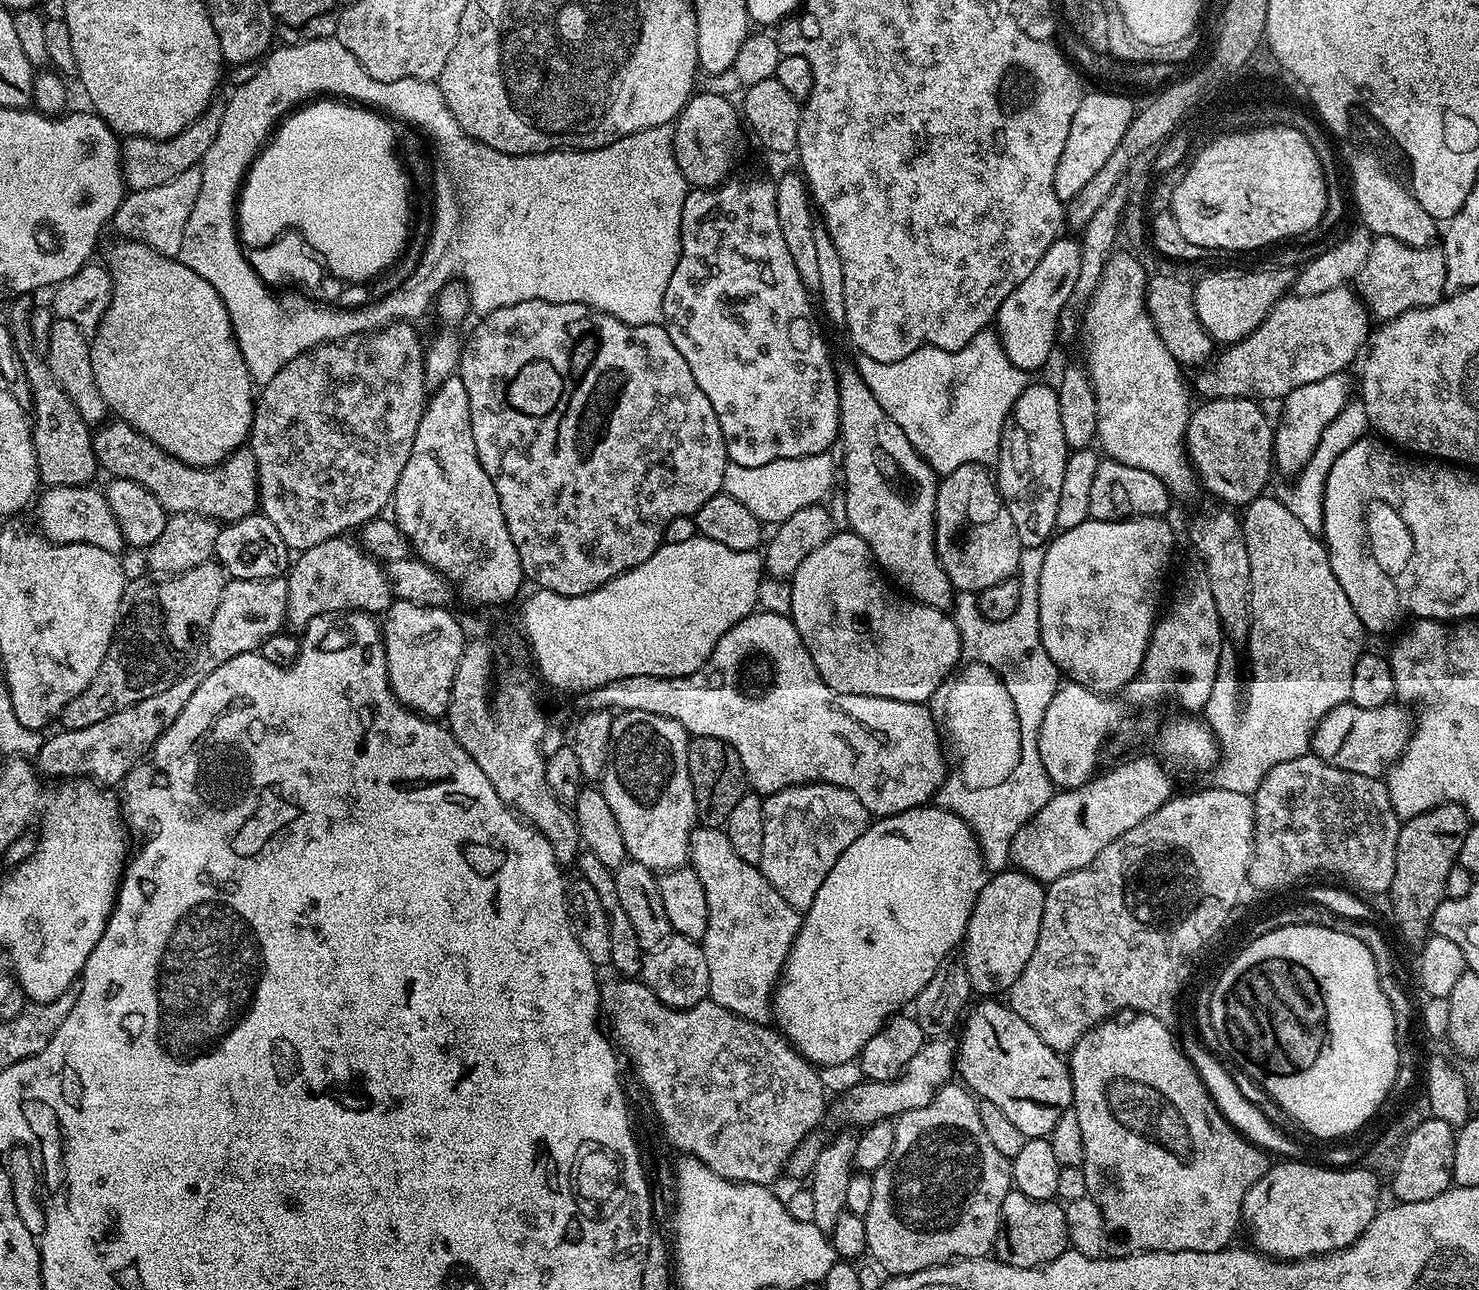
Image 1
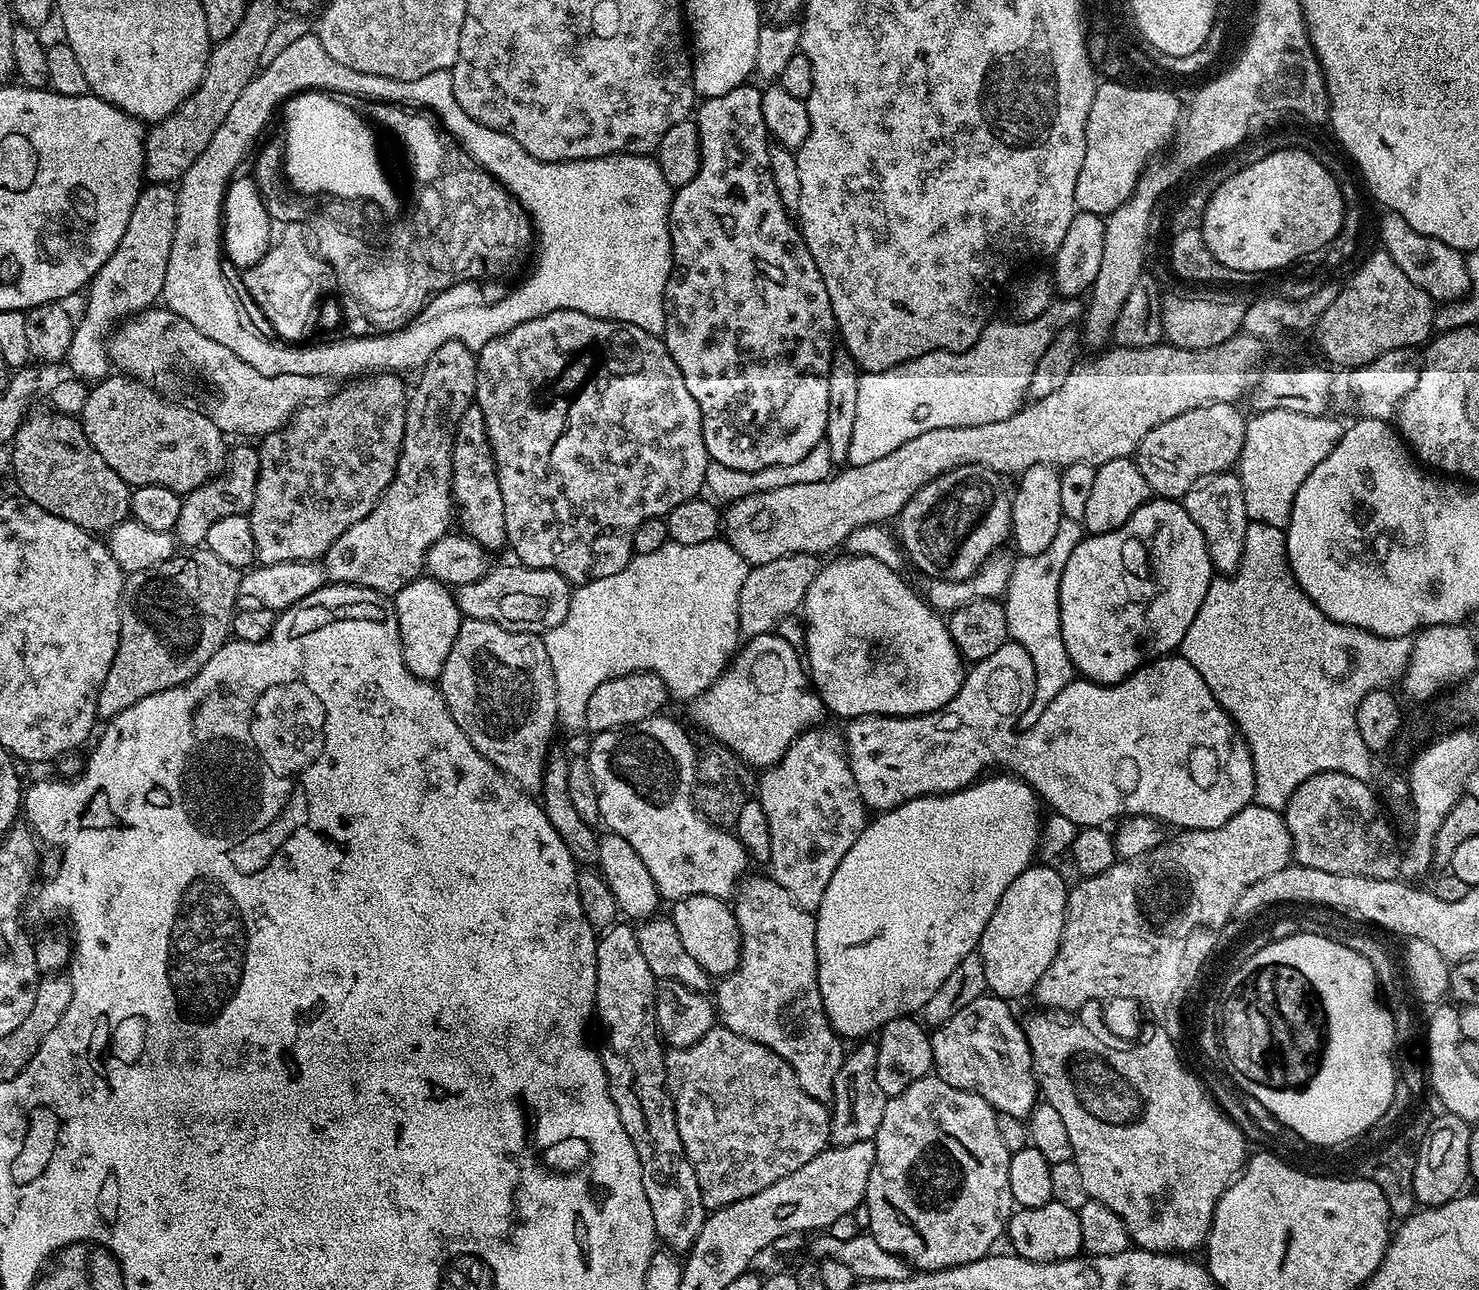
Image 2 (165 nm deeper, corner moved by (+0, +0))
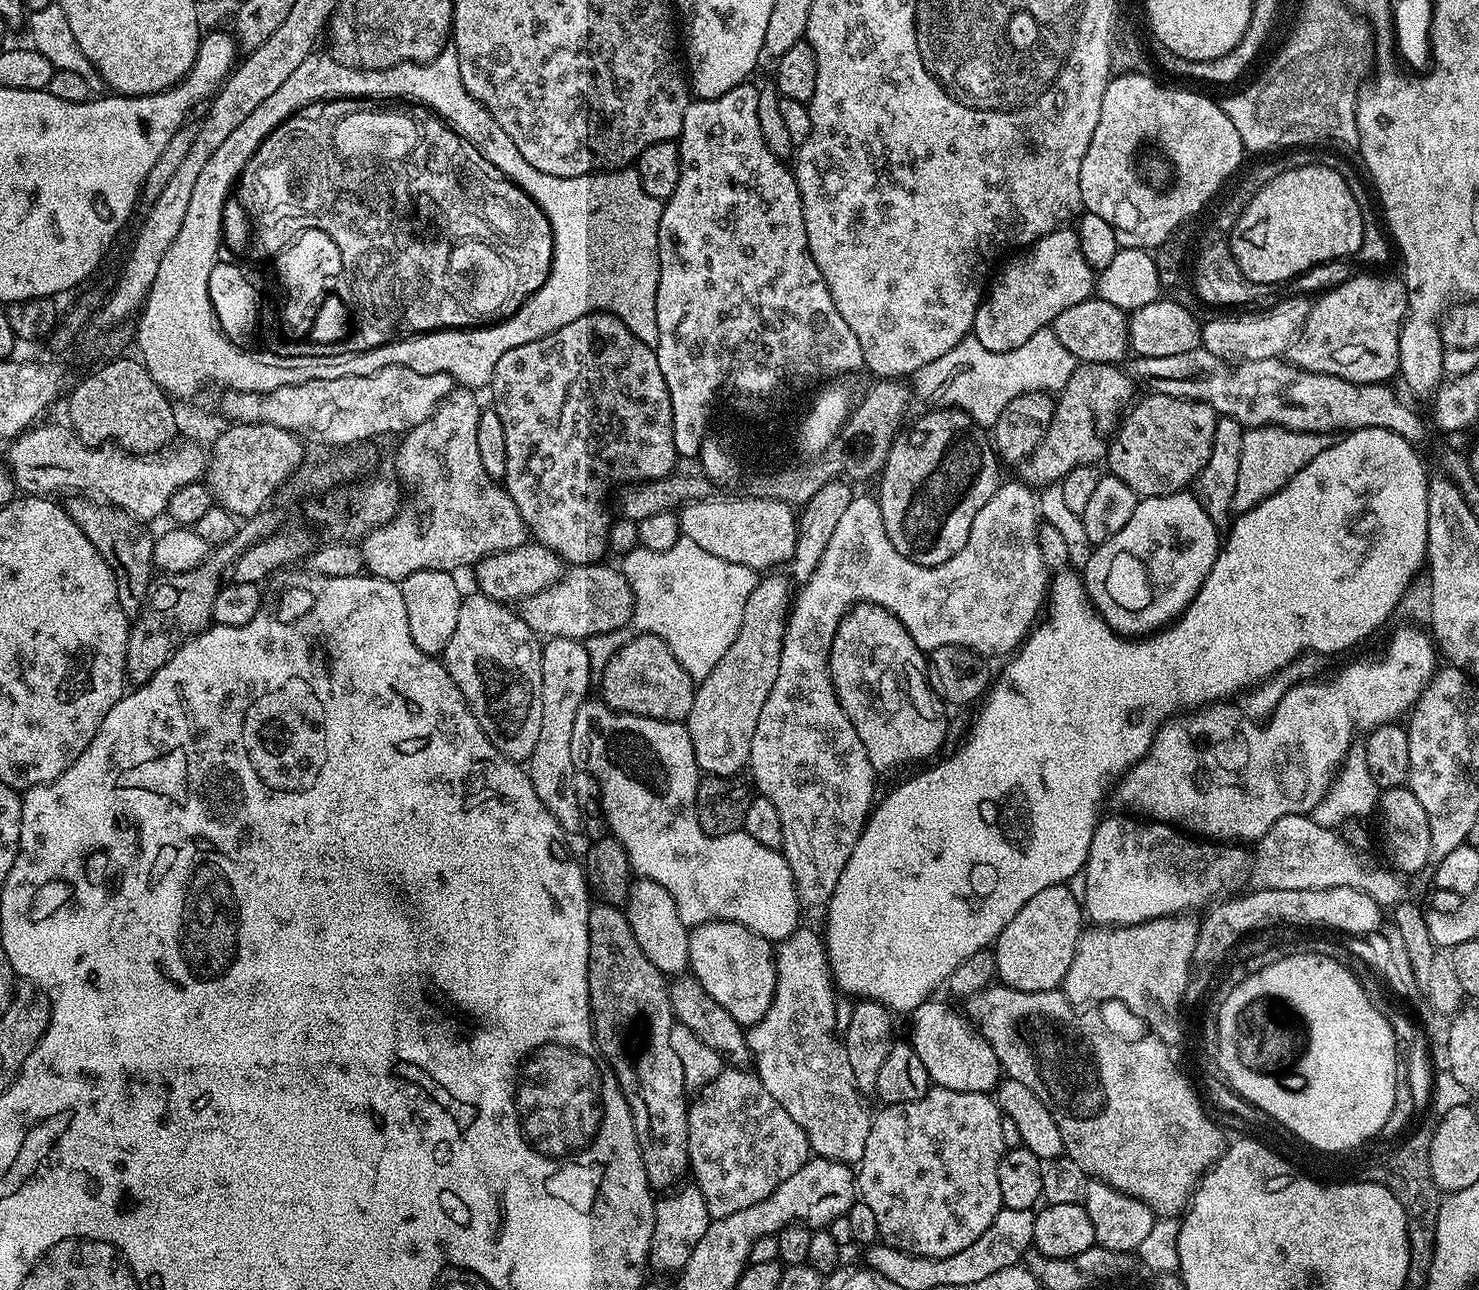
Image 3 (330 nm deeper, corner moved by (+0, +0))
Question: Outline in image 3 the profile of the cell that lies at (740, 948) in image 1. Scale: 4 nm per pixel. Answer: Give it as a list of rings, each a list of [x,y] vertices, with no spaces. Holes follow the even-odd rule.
[[[801,926],[797,928],[794,934],[790,934],[787,940],[779,941],[774,955],[776,958],[776,992],[772,996],[772,1005],[768,1013],[764,1015],[763,1020],[759,1020],[757,1024],[751,1025],[746,1032],[748,1045],[752,1051],[754,1071],[756,1075],[759,1076],[762,1086],[766,1086],[766,1090],[770,1090],[770,1094],[774,1094],[774,1098],[780,1103],[782,1108],[786,1110],[786,1114],[790,1114],[790,1118],[794,1118],[794,1122],[798,1122],[798,1126],[802,1126],[802,1130],[808,1136],[809,1149],[811,1149],[817,1157],[826,1160],[837,1160],[849,1166],[859,1165],[860,1159],[862,1158],[862,1150],[866,1150],[866,1137],[870,1134],[873,1113],[871,1111],[868,1112],[867,1106],[864,1105],[865,1097],[856,1086],[854,1070],[850,1070],[850,1058],[846,1058],[844,1042],[838,1035],[838,1028],[836,1032],[837,993],[834,991],[832,968],[828,964],[828,949],[825,941],[822,939],[821,933],[819,936],[814,929]]]

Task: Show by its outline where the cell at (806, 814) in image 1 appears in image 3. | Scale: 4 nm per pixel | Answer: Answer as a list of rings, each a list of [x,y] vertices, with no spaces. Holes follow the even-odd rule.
[[[1017,482],[1017,484],[1001,483],[1000,487],[996,489],[996,493],[990,498],[990,502],[986,502],[986,506],[982,506],[982,510],[978,510],[978,518],[974,518],[972,529],[966,538],[966,546],[962,546],[962,550],[958,550],[958,554],[954,554],[954,558],[950,558],[938,566],[922,566],[914,563],[910,558],[898,554],[898,550],[894,550],[894,542],[890,542],[890,534],[886,534],[879,499],[872,497],[871,500],[868,496],[853,495],[849,509],[845,511],[844,517],[838,521],[838,527],[834,530],[833,537],[830,538],[830,546],[826,546],[826,554],[822,554],[822,562],[818,562],[818,566],[812,577],[808,579],[808,583],[799,589],[800,592],[795,597],[788,613],[788,623],[784,625],[784,649],[780,655],[778,678],[774,678],[774,686],[762,706],[762,714],[758,714],[758,726],[754,726],[754,742],[750,742],[748,768],[750,773],[752,772],[753,781],[751,780],[751,783],[754,785],[755,791],[759,795],[770,798],[770,802],[774,802],[778,814],[782,817],[782,836],[784,838],[782,851],[790,870],[794,874],[796,893],[800,895],[800,899],[805,905],[827,905],[828,899],[834,894],[834,886],[838,886],[838,878],[842,878],[842,870],[846,870],[846,862],[850,862],[850,854],[854,850],[858,838],[864,832],[864,825],[867,824],[868,817],[874,807],[874,801],[877,799],[876,779],[878,779],[878,773],[872,767],[870,754],[866,754],[866,746],[862,746],[862,738],[858,738],[858,730],[852,725],[846,710],[838,702],[836,691],[832,685],[832,675],[828,669],[828,659],[832,653],[832,643],[836,637],[840,621],[844,619],[846,613],[852,611],[857,605],[880,605],[887,612],[900,619],[902,626],[906,626],[910,638],[914,638],[920,651],[925,654],[931,654],[936,648],[948,645],[959,646],[969,653],[975,653],[980,658],[1004,655],[1007,657],[1013,650],[1019,649],[1022,641],[1029,635],[1030,629],[1037,623],[1042,612],[1042,605],[1050,592],[1050,569],[1043,562],[1043,554],[1039,544],[1042,527],[1040,508],[1036,505],[1036,496],[1032,492],[1035,491],[1023,482]]]

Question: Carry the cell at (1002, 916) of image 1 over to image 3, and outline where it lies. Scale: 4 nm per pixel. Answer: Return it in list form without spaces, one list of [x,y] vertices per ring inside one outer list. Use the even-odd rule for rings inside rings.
[[[1068,884],[1050,886],[1042,890],[1042,894],[1034,894],[1034,898],[1010,918],[994,945],[996,974],[1001,985],[1027,992],[1050,992],[1063,985],[1086,924],[1081,901],[1070,889]]]

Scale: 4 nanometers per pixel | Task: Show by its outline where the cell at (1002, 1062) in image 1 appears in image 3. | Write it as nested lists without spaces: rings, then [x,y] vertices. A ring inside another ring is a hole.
[[[936,999],[922,1001],[910,1013],[910,1043],[918,1058],[922,1058],[922,1066],[926,1066],[929,1081],[937,1088],[991,1093],[1002,1079],[1002,1069],[990,1042],[986,1042],[967,1015],[959,1016],[950,1005]]]

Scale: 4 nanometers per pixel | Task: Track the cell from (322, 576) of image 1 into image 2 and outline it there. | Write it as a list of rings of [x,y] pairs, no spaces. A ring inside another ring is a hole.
[[[451,340],[450,342],[442,342],[442,346],[438,346],[438,350],[434,350],[434,354],[430,354],[430,358],[419,369],[416,380],[416,389],[411,389],[408,398],[408,409],[406,410],[406,430],[402,438],[402,450],[398,458],[398,466],[394,478],[390,482],[390,486],[382,494],[380,501],[374,506],[374,510],[370,510],[370,514],[366,518],[362,518],[362,522],[354,522],[354,526],[350,526],[350,530],[346,530],[346,534],[342,534],[330,546],[330,550],[324,557],[322,563],[327,579],[338,584],[356,584],[360,588],[369,588],[375,592],[383,592],[385,596],[395,597],[397,592],[402,590],[402,586],[406,586],[409,582],[417,579],[424,572],[424,559],[430,550],[430,546],[434,546],[434,542],[438,542],[438,538],[449,535],[451,524],[454,524],[454,501],[452,498],[452,443],[456,437],[456,424],[462,418],[462,414],[466,414],[466,410],[473,403],[476,395],[476,352],[468,348],[462,342]]]

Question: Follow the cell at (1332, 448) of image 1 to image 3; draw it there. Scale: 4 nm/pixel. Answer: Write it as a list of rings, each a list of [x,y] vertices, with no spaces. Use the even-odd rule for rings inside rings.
[[[1269,426],[1250,428],[1242,438],[1242,462],[1238,462],[1238,486],[1234,486],[1233,513],[1249,512],[1266,498],[1282,489],[1311,460],[1318,458],[1330,443],[1327,435],[1318,432],[1291,432],[1288,428]]]

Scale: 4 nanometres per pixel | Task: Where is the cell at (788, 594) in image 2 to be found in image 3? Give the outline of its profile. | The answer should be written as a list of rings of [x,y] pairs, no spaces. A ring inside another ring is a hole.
[[[768,574],[765,578],[757,579],[756,589],[752,591],[752,597],[746,602],[746,610],[742,614],[742,626],[738,630],[738,638],[734,638],[734,642],[730,646],[730,650],[726,650],[726,654],[722,656],[722,662],[718,662],[718,666],[714,666],[714,670],[710,670],[710,674],[706,674],[704,680],[696,684],[696,694],[694,696],[694,706],[690,706],[690,714],[686,721],[686,727],[690,734],[690,742],[694,746],[694,758],[696,765],[700,767],[701,773],[710,776],[735,776],[741,775],[740,771],[748,768],[748,759],[750,758],[750,742],[754,742],[754,726],[758,726],[758,714],[762,714],[762,706],[766,702],[766,698],[770,694],[770,690],[774,686],[774,678],[778,678],[778,666],[780,665],[780,655],[784,649],[784,625],[788,623],[788,613],[790,605],[794,600],[794,592],[788,589],[790,580],[787,575],[772,576],[776,574]]]

